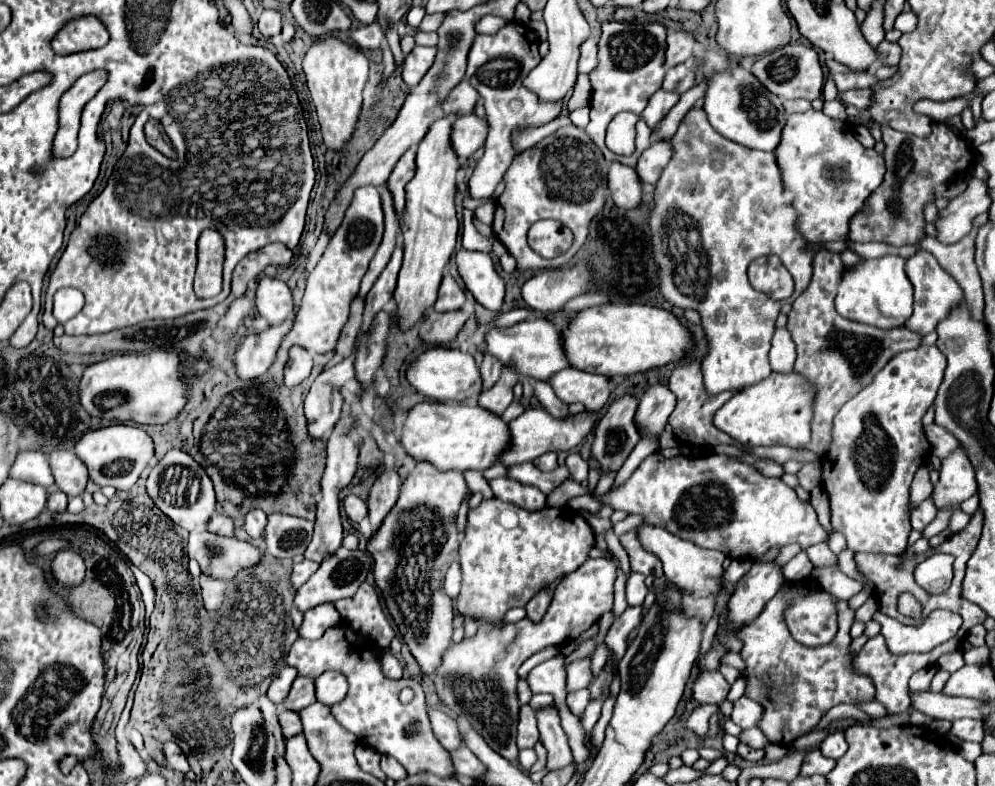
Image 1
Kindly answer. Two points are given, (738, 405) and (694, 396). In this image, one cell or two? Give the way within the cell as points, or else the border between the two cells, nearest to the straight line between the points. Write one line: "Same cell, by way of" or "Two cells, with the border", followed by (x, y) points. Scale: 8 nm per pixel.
Two cells, with the border (734, 393), (734, 396), (728, 399), (712, 417), (712, 423), (720, 430)

